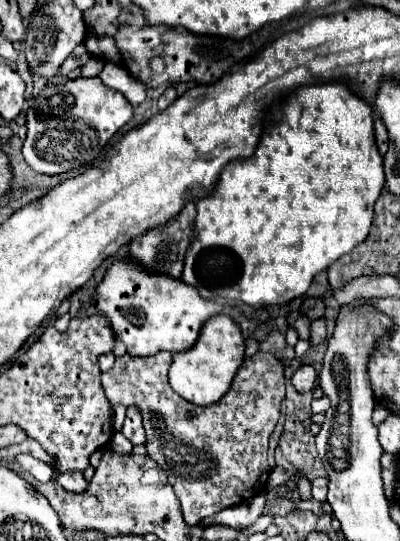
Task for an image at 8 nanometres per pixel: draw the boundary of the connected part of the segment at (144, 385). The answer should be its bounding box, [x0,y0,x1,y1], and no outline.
[103,352,285,524]

